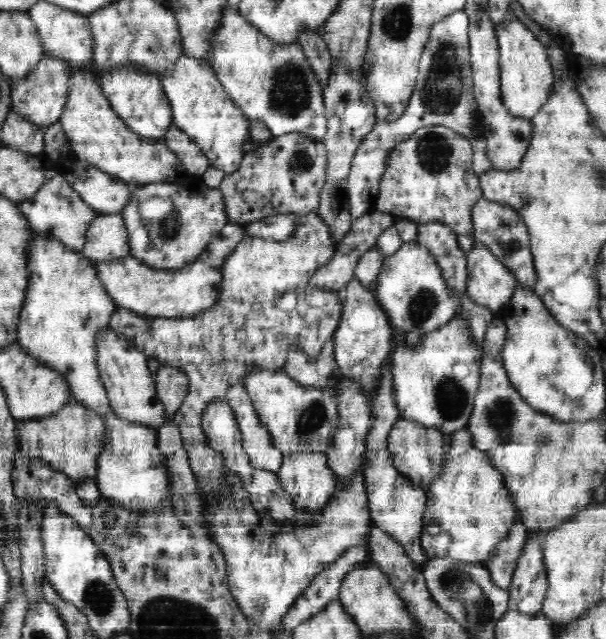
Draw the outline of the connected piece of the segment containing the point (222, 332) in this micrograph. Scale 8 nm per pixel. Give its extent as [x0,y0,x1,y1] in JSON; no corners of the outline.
[109,212,343,506]

